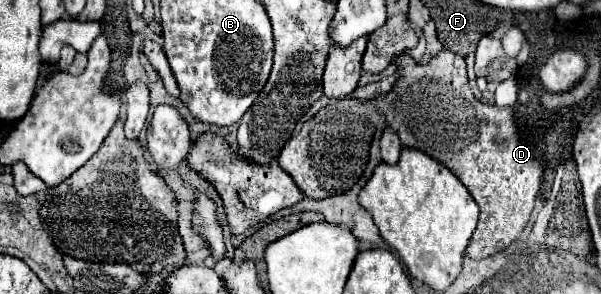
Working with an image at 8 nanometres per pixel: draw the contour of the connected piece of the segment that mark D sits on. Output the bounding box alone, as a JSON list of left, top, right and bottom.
[279,50,581,260]

